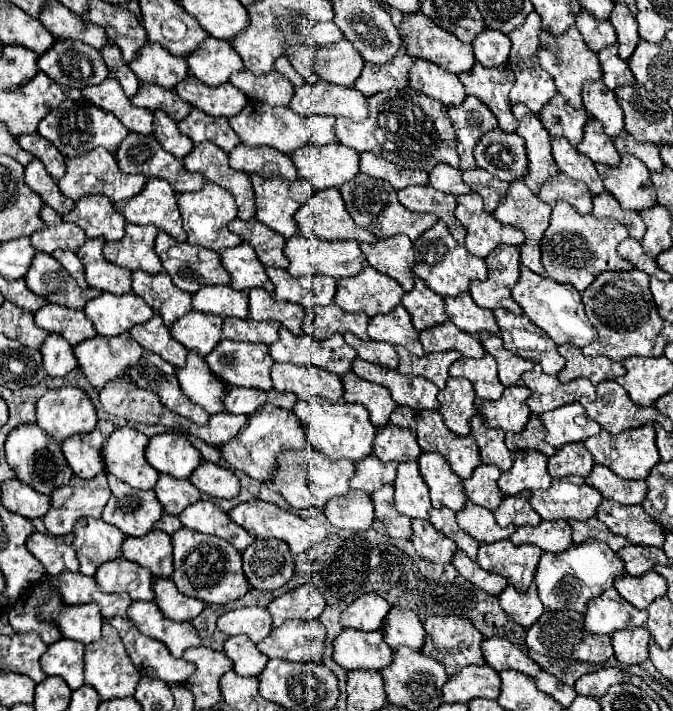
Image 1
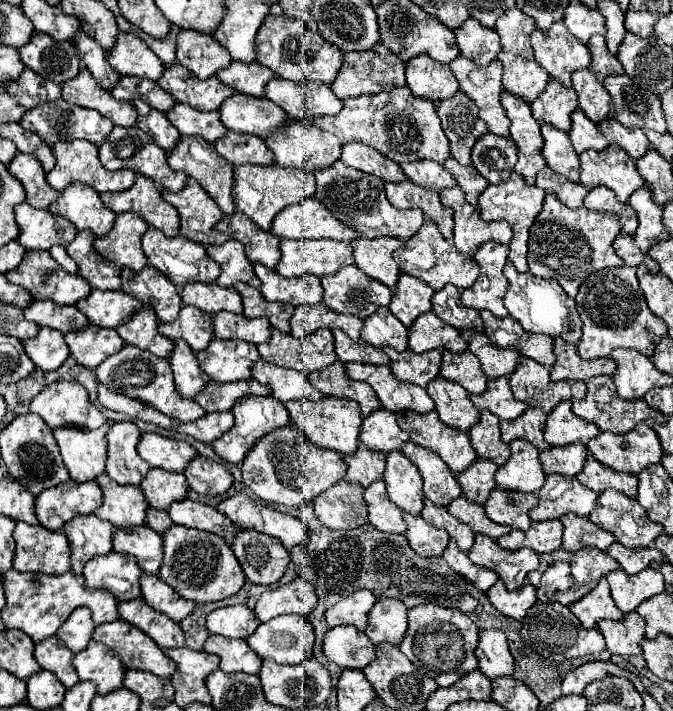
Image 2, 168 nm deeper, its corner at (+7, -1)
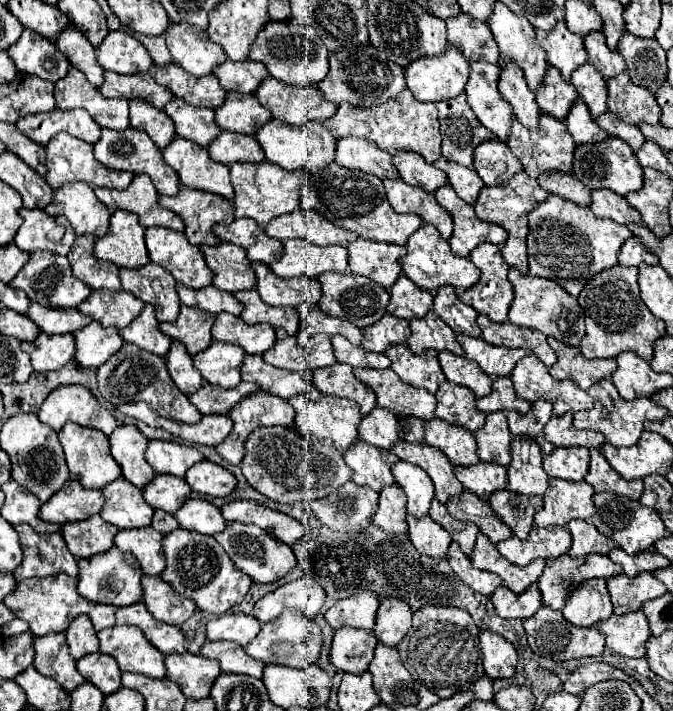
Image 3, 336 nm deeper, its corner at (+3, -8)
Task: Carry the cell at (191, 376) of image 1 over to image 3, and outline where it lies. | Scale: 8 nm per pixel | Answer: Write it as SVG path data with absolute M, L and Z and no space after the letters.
M172 341L170 351L168 351L168 355L164 359L166 359L168 373L170 373L172 381L176 383L176 387L184 395L192 395L194 391L198 391L198 387L204 383L204 379L192 367L192 357L188 355L186 347L180 341Z

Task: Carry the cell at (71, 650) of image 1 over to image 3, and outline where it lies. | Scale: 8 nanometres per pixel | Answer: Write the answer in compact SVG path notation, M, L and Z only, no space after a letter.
M50 633L44 637L34 637L34 667L52 679L56 679L64 691L74 691L74 687L84 683L84 677L76 669L76 661L68 653L64 633Z

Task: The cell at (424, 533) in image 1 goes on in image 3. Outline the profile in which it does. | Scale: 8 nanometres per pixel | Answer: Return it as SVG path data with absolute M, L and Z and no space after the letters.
M408 515L408 527L410 527L408 531L410 541L414 543L418 553L424 553L430 557L446 557L452 537L428 515L426 517Z

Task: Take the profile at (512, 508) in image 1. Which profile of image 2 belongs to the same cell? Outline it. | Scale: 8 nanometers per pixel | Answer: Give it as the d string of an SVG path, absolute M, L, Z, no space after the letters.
M494 488L484 506L488 518L498 524L508 524L516 530L528 530L532 524L528 516L530 494Z

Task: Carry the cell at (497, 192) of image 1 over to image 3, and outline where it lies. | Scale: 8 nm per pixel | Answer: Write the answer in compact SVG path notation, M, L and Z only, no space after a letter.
M440 157L434 163L438 169L442 169L448 175L450 185L454 187L454 191L470 205L474 205L474 199L478 199L478 191L484 187L482 179L478 177L478 173L474 169L466 169L454 161L448 161L446 157Z

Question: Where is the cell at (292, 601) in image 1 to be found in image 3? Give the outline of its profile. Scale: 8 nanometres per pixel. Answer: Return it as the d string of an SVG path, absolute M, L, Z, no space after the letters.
M300 577L292 583L278 587L274 593L262 597L254 607L254 617L260 623L268 623L282 615L284 611L298 611L306 615L306 619L314 619L324 605L326 593L324 589L310 577Z

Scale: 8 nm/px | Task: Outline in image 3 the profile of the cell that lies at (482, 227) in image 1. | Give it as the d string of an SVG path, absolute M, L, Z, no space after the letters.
M450 185L440 187L434 195L436 195L438 203L454 219L454 233L448 241L454 255L468 257L474 247L478 247L480 243L488 243L488 241L496 243L500 247L502 247L502 243L506 243L506 231L498 225L480 221L474 215L474 207L468 205L466 201L462 201Z

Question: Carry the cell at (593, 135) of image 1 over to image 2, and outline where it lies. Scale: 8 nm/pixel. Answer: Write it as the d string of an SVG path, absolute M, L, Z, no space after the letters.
M578 108L570 114L572 128L570 128L570 140L574 150L580 154L584 150L604 150L608 146L608 140L604 138L598 124L586 118L586 114Z

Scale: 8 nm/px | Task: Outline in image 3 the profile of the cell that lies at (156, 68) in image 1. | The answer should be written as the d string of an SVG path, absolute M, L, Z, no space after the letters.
M110 31L110 35L96 49L96 55L98 63L106 71L114 71L120 75L148 73L154 65L144 45L124 31Z

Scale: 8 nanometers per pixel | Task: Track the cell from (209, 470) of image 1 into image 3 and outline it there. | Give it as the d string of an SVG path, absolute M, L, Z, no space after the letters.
M206 459L190 467L184 479L194 491L208 497L228 497L236 487L236 477L228 469Z

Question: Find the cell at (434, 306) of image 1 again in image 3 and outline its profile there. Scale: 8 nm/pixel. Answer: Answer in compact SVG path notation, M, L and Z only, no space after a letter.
M400 275L394 287L390 289L390 303L388 313L400 319L418 319L424 317L432 309L432 293L426 289L416 287L406 275Z

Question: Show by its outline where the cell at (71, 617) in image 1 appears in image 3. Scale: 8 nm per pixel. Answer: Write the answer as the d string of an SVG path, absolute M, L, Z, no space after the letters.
M86 615L76 617L68 629L66 629L66 643L68 643L68 651L74 659L80 659L88 653L96 653L98 651L98 637L96 631L92 627L92 621Z

